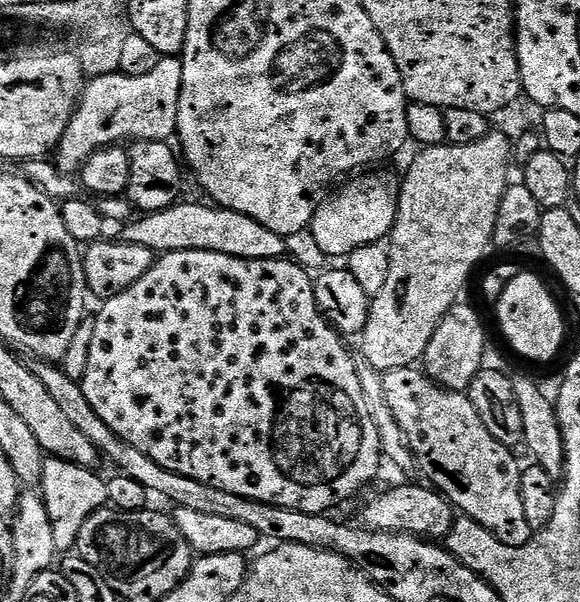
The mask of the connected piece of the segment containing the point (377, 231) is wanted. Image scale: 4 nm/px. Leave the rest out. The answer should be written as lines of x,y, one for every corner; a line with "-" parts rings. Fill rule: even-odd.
368,170
352,178
357,180
349,179
341,192
333,191
317,203
310,229
328,258
347,258
358,246
379,244
391,237
400,205
402,180
392,172
376,171
380,170

